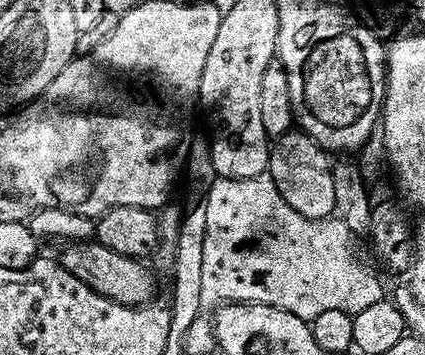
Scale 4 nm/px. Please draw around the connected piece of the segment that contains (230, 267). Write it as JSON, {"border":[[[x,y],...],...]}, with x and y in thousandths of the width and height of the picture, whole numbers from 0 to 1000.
{"border":[[[631,485],[581,501],[506,499],[485,555],[489,654],[480,654],[480,744],[471,834],[478,854],[609,851],[668,868],[696,890],[736,901],[753,879],[791,868],[826,890],[904,839],[899,794],[833,718],[828,656],[793,608],[718,614],[659,552]]]}

